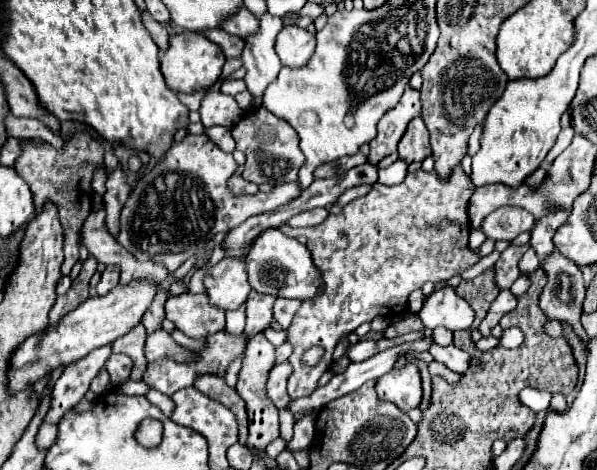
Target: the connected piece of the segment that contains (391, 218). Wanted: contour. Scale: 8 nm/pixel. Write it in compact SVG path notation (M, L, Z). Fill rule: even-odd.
M461 166L459 170L453 170L447 182L439 182L435 172L417 170L413 174L407 174L405 180L395 186L383 186L375 182L369 194L355 198L343 208L341 214L327 216L325 222L321 222L319 226L313 226L313 228L285 228L283 226L283 230L289 237L307 236L307 248L311 252L313 264L317 266L323 278L321 292L315 298L301 302L291 326L285 330L287 342L293 346L293 354L289 356L289 364L293 372L287 380L287 392L293 400L301 396L309 396L317 388L317 380L333 364L333 352L341 336L355 332L363 322L371 322L375 316L395 318L403 314L407 310L409 294L421 288L423 282L449 280L451 276L461 274L465 268L473 266L479 260L467 246L467 240L469 240L467 202L471 198L473 188L475 186L471 178L461 170ZM311 346L325 348L325 356L315 368L307 368L301 364L301 354Z

